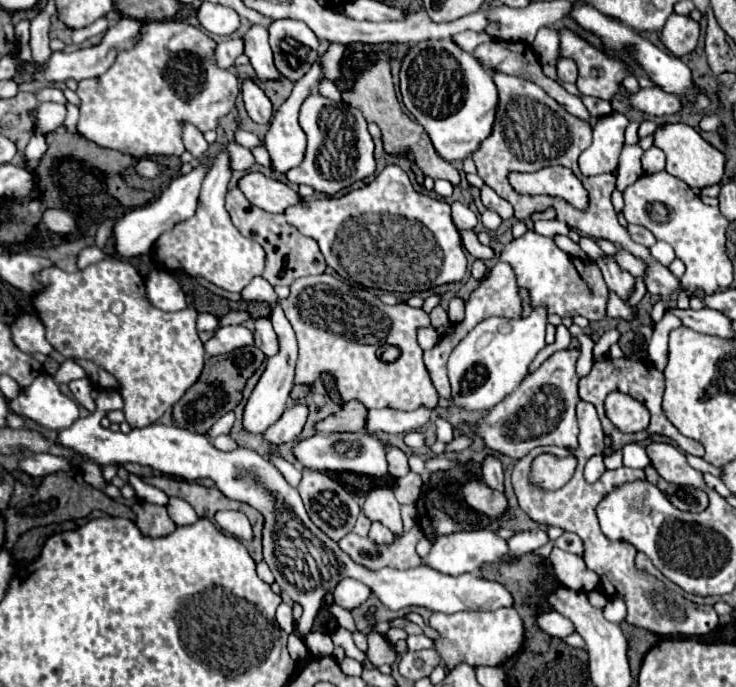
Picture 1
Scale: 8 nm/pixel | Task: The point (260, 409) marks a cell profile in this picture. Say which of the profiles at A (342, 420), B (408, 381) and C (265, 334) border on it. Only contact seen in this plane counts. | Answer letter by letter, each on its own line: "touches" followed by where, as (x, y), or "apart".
A: apart
B: touches (295, 336)
C: touches (276, 338)

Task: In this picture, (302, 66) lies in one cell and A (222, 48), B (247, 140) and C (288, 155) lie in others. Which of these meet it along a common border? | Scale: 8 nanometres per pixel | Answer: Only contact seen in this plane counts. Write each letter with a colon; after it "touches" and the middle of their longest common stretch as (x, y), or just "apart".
A: apart
B: apart
C: touches (312, 62)

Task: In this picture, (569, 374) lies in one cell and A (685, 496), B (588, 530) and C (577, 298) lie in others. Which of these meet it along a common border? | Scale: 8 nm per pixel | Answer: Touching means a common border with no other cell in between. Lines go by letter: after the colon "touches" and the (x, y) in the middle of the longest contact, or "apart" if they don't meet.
A: apart
B: touches (556, 444)
C: apart

